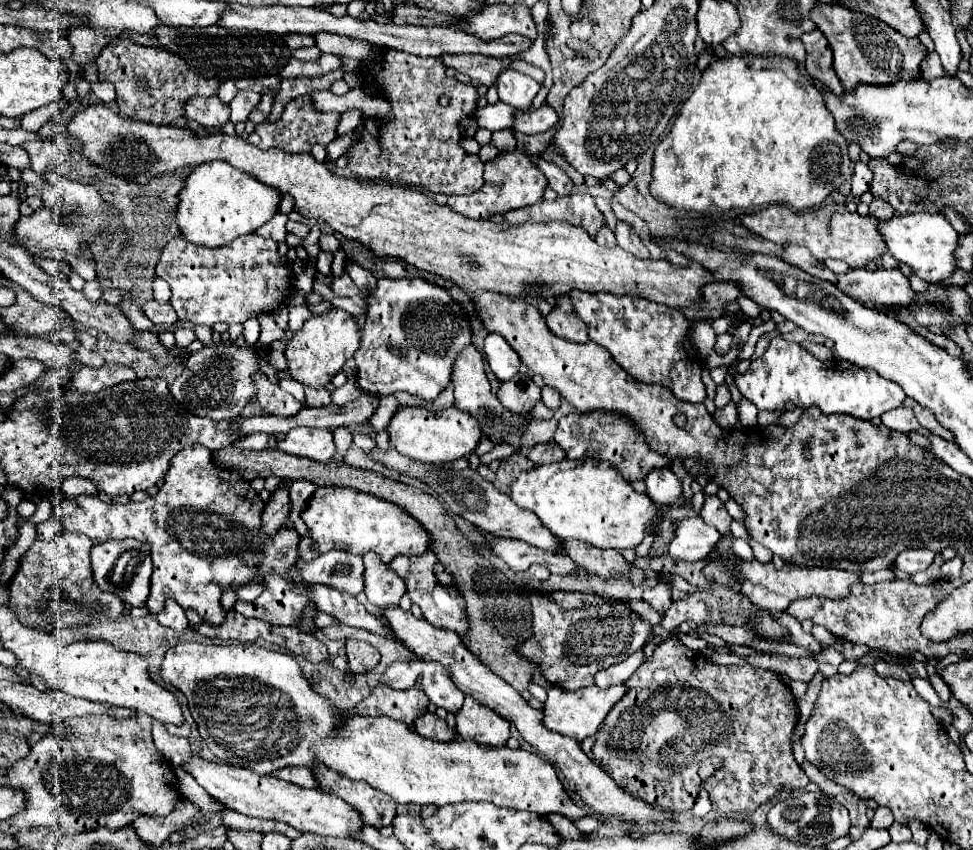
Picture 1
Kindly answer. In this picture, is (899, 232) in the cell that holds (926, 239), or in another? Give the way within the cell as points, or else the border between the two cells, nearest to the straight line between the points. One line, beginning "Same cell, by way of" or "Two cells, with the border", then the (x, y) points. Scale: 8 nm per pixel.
Same cell, by way of (912, 234)

